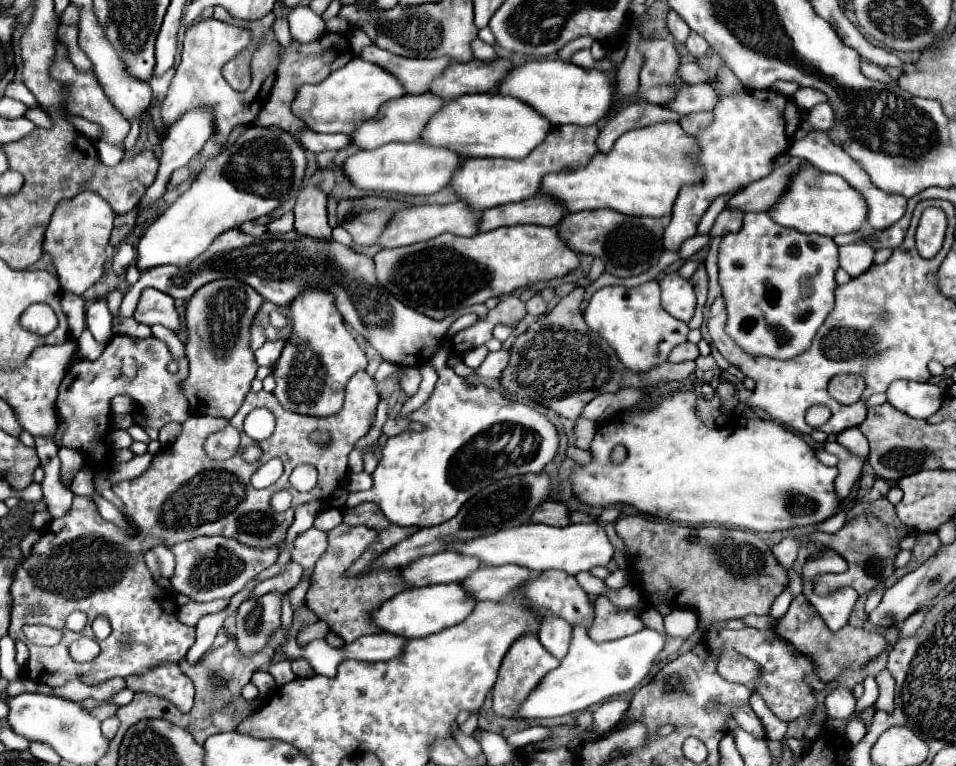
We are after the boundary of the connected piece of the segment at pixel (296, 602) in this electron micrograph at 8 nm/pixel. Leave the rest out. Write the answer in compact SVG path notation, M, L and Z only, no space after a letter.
M305 573L303 579L301 579L301 583L289 593L289 603L291 603L293 609L297 609L297 607L301 607L301 605L305 603L305 593L307 593L307 589L309 589L309 587L307 587L307 581L305 581L307 575L309 575L309 573Z

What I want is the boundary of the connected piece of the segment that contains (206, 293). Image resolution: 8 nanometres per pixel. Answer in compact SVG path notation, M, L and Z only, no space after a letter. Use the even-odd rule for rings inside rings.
M219 279L203 285L195 291L195 295L187 301L187 331L189 339L185 343L185 353L189 359L189 377L183 381L183 393L189 399L189 409L193 415L213 415L213 417L233 417L245 395L251 389L251 381L255 379L257 363L253 351L249 349L249 327L253 323L255 313L259 311L263 297L249 285L237 279Z

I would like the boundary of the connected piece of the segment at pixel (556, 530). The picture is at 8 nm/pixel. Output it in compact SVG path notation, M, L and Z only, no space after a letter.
M525 523L525 525L519 525L519 527L511 527L511 529L501 529L499 533L493 533L493 535L485 535L485 537L479 537L479 539L473 539L473 541L465 541L465 543L453 543L449 537L445 537L445 541L451 543L449 551L457 551L457 553L463 553L463 555L475 555L483 565L513 563L513 565L529 567L533 571L561 569L569 575L589 571L597 565L607 565L613 559L613 545L609 543L609 537L607 537L603 525L599 525L599 523L579 523L579 525L567 525L567 527L549 527L549 525L541 525L541 523Z

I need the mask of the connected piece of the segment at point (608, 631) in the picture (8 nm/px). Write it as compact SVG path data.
M599 597L595 603L595 621L593 629L589 629L589 637L597 643L613 641L625 635L633 635L643 627L645 625L637 611L623 611L607 597Z

